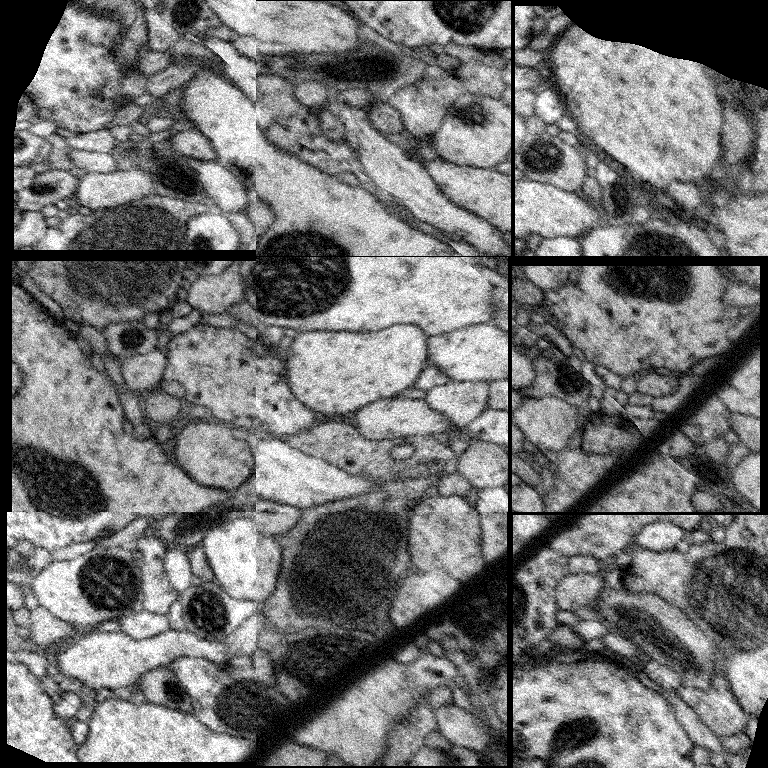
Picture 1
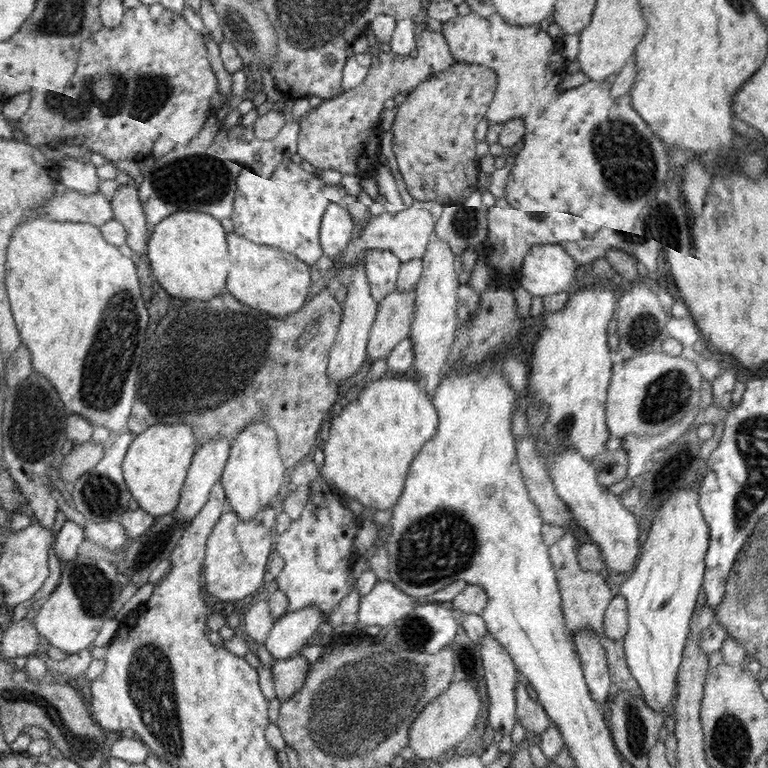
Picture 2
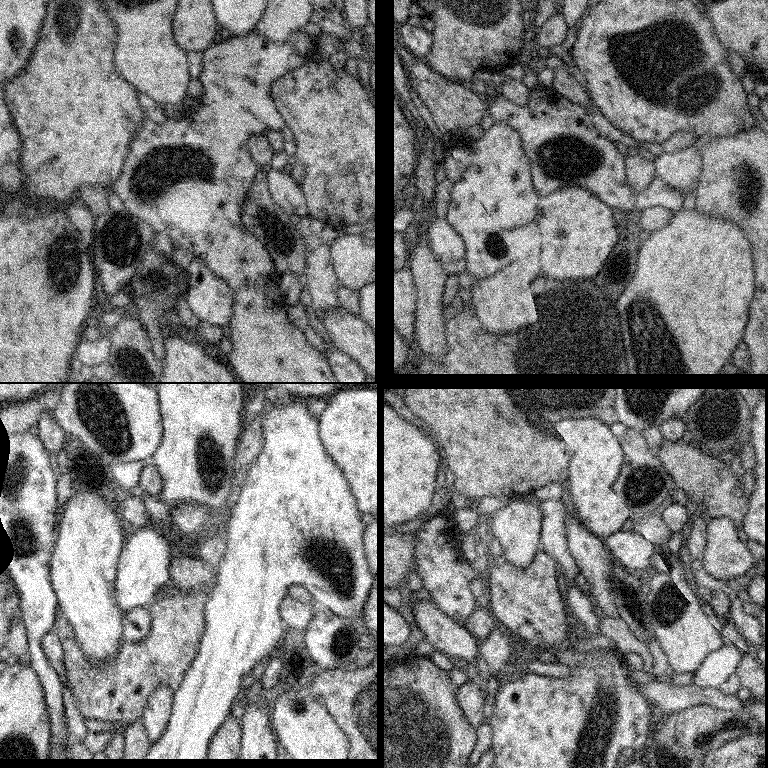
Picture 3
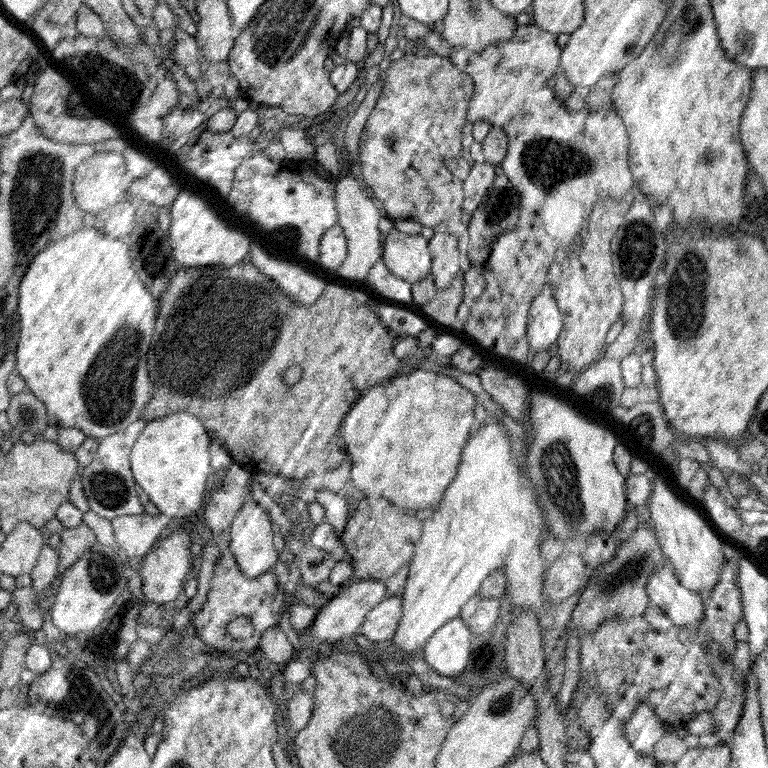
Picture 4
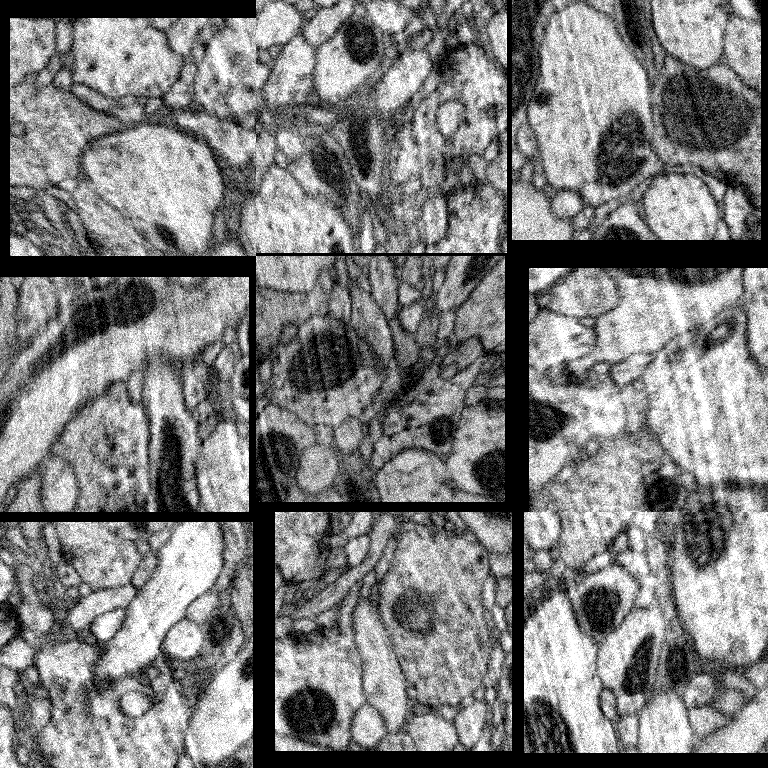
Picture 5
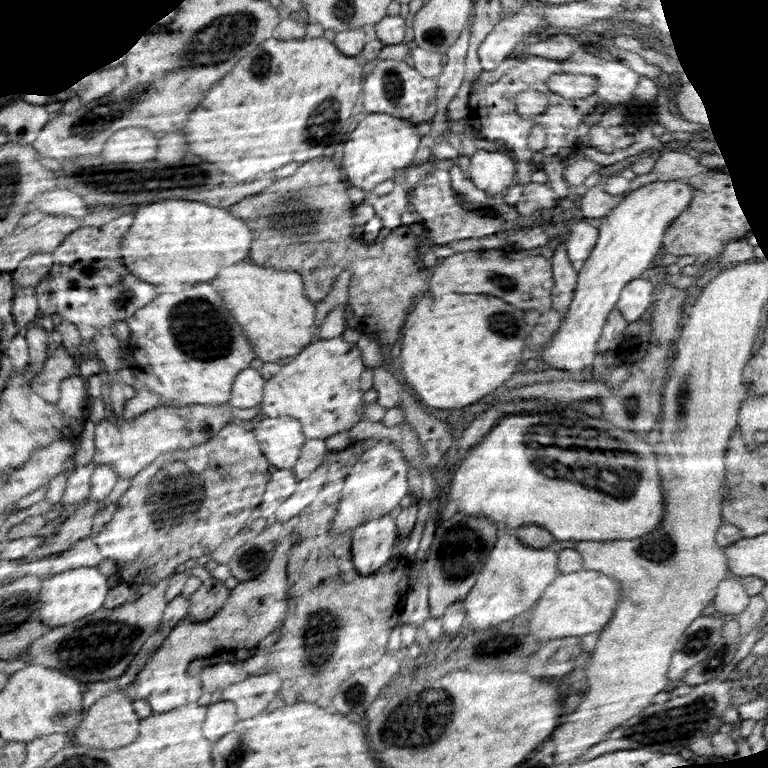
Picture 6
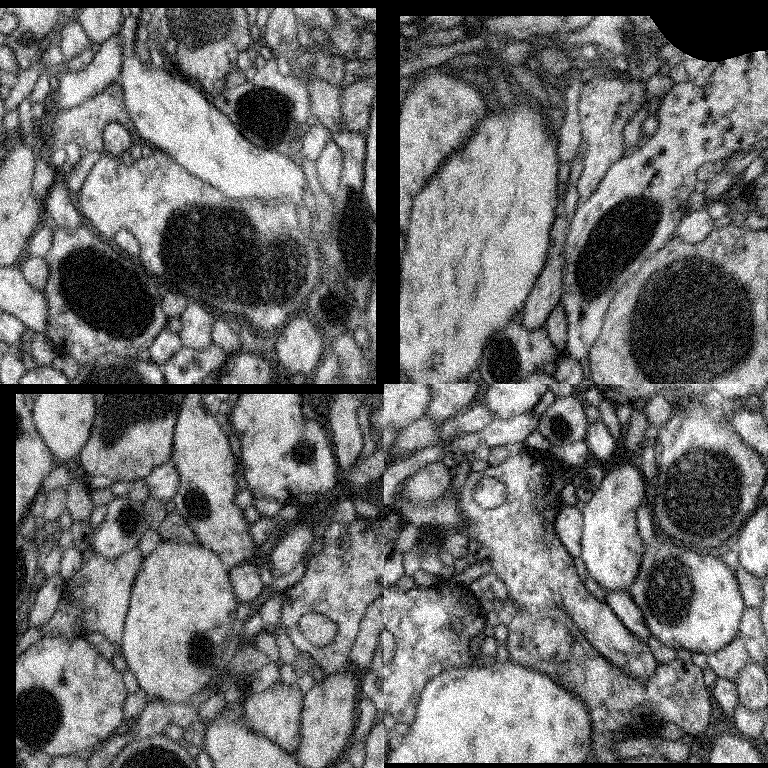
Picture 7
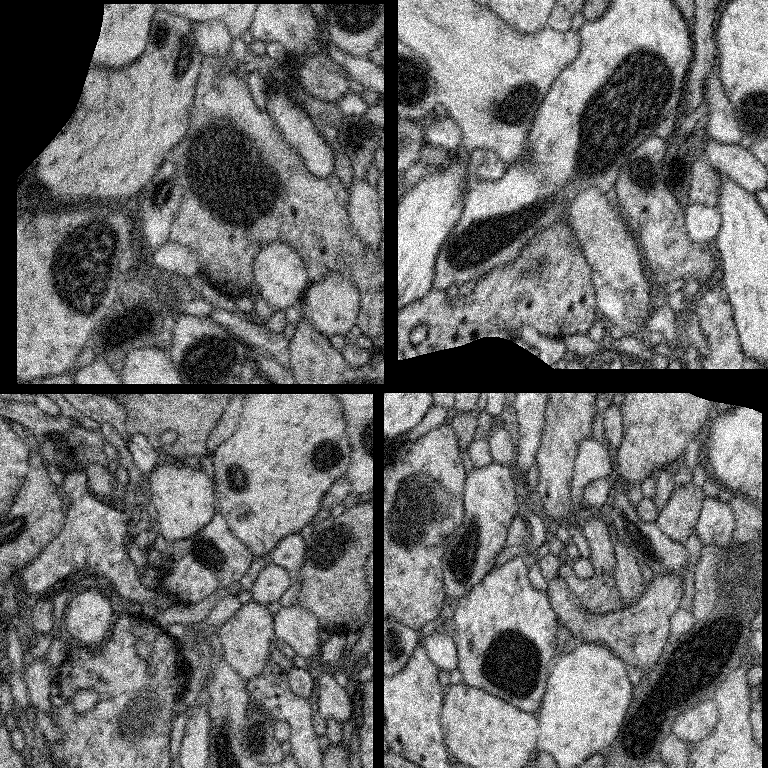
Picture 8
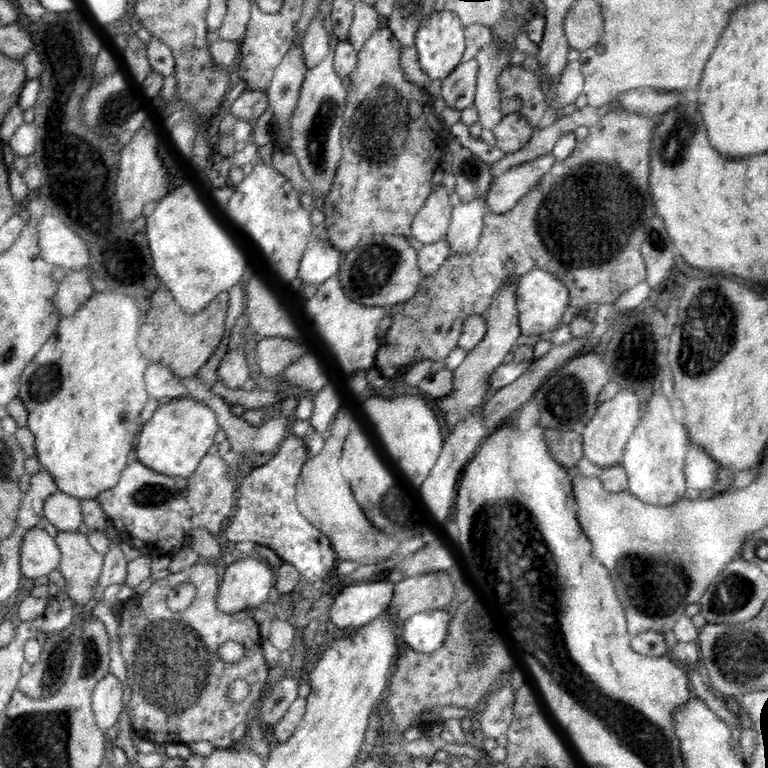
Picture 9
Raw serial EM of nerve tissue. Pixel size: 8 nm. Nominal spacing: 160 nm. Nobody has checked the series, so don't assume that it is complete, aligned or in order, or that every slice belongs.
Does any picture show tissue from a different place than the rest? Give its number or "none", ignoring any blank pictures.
7

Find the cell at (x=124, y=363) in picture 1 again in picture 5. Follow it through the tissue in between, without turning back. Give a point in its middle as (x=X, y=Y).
(x=88, y=608)

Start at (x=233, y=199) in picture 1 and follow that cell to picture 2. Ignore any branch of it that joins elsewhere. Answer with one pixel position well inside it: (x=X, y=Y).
(x=499, y=671)

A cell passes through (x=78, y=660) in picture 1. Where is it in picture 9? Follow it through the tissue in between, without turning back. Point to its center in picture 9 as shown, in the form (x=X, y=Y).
(x=39, y=555)

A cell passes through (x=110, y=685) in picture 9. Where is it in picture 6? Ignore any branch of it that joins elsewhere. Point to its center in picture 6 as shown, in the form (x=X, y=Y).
(x=503, y=40)

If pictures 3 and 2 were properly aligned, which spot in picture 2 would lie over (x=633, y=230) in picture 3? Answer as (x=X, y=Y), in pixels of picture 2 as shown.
(x=128, y=247)

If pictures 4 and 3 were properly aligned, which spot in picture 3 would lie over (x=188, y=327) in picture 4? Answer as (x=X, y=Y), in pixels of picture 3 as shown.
(x=588, y=327)

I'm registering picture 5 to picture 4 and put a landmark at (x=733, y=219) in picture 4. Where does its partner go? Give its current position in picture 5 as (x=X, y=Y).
(x=760, y=467)

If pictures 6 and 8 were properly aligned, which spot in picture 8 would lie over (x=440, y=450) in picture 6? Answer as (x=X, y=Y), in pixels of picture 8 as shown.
(x=300, y=373)

